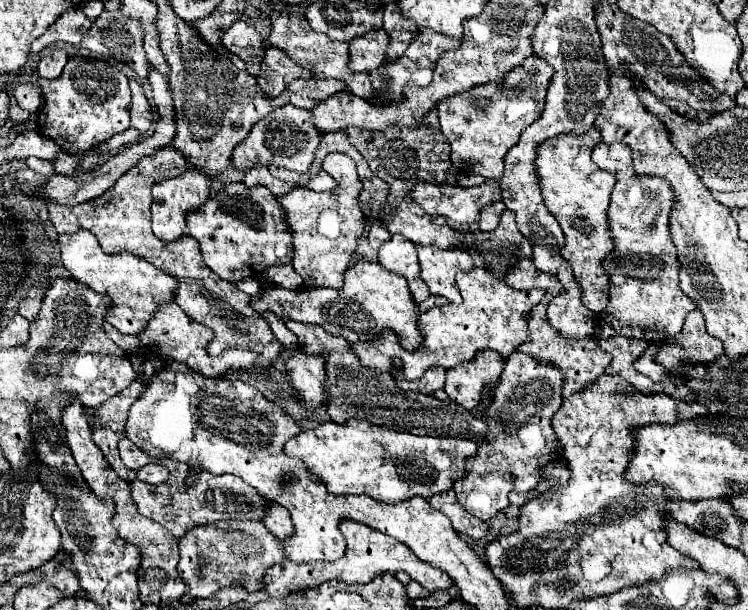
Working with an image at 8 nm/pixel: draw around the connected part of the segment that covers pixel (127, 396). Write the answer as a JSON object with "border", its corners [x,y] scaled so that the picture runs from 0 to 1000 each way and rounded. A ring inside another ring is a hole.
{"border":[[[180,623],[167,643],[130,666],[130,698],[124,698],[127,728],[135,734],[138,748],[143,751],[148,767],[156,774],[156,780],[170,790],[178,790],[183,784],[183,774],[164,764],[159,751],[156,725],[167,718],[167,692],[170,692],[172,669],[189,646],[191,646],[191,630]]]}

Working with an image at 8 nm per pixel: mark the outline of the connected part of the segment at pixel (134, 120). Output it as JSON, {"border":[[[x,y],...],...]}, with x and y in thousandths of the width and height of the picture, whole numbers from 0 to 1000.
{"border":[[[172,131],[172,138],[175,138],[175,151],[178,151],[175,207],[178,207],[180,213],[186,213],[186,216],[197,216],[197,213],[205,207],[205,200],[207,200],[207,193],[205,193],[207,187],[205,187],[202,174],[199,174],[194,154],[191,154],[189,138],[180,134],[180,131]]]}

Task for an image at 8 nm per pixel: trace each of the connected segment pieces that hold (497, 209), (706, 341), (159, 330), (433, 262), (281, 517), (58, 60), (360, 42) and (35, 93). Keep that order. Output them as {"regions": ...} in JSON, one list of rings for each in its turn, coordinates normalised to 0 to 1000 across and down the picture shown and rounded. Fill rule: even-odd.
{"regions":[[[[670,328],[648,338],[648,344],[643,344],[640,374],[643,374],[643,377],[659,377],[659,366],[668,362],[668,354],[675,343],[676,338]]],[[[926,508],[913,531],[913,541],[886,561],[878,593],[889,603],[902,603],[902,600],[926,600],[926,593],[937,597],[956,597],[959,587],[967,580],[967,567],[959,554],[951,554],[943,541],[940,515],[934,508]]],[[[237,498],[215,502],[205,515],[205,525],[191,541],[191,548],[186,551],[186,557],[205,580],[218,584],[218,587],[229,587],[229,590],[242,590],[255,607],[261,607],[261,610],[266,610],[269,616],[277,616],[277,620],[301,616],[306,607],[314,607],[314,610],[320,610],[320,607],[336,607],[338,597],[341,597],[341,590],[344,590],[344,580],[338,580],[338,577],[322,577],[322,574],[303,574],[301,580],[295,580],[290,587],[277,584],[274,570],[277,570],[277,564],[282,557],[282,541],[274,538],[274,534],[269,534],[266,528],[258,528]]],[[[557,403],[557,413],[563,456],[574,469],[574,479],[598,489],[606,498],[616,498],[608,449],[632,443],[632,420],[624,410],[587,410],[579,403]]],[[[362,823],[360,836],[354,839],[352,856],[354,856],[354,862],[357,862],[373,885],[381,885],[381,882],[386,882],[386,875],[392,875],[389,843],[386,843],[378,830],[373,830],[373,826],[368,826],[368,823]]],[[[71,82],[66,85],[63,92],[57,92],[49,105],[49,118],[55,128],[63,128],[63,131],[71,131],[71,128],[79,128],[79,121],[84,118],[84,108],[90,105],[90,85],[84,82]]],[[[496,49],[483,62],[472,62],[467,69],[467,115],[475,121],[504,115],[515,98],[517,69],[520,59],[515,49]]],[[[17,138],[15,154],[20,157],[23,170],[36,180],[36,184],[49,184],[49,177],[55,174],[55,148],[52,141],[41,141],[41,138]]]]}

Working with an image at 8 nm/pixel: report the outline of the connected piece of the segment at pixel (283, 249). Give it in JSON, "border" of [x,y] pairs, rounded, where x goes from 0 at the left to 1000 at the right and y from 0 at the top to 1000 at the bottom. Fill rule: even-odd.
{"border":[[[317,298],[301,305],[301,311],[290,315],[290,321],[277,328],[266,344],[253,348],[250,374],[253,387],[269,403],[271,430],[303,462],[346,452],[360,436],[389,433],[392,423],[392,393],[386,370],[381,370],[381,344],[376,344],[370,325],[352,305],[330,308]],[[341,354],[349,354],[349,361],[341,361]]]}

